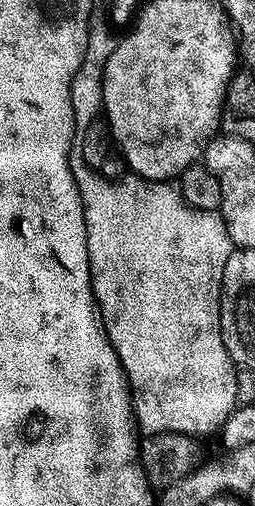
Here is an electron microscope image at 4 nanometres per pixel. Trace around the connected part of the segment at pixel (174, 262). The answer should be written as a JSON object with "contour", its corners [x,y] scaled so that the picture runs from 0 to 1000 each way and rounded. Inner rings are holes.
{"contour":[[[290,296],[275,304],[282,352],[306,370],[329,415],[337,441],[337,476],[345,478],[345,518],[353,520],[353,555],[369,587],[400,615],[400,634],[416,646],[424,668],[471,708],[478,727],[494,735],[494,753],[510,757],[510,791],[525,796],[525,826],[557,862],[643,858],[647,854],[722,854],[741,862],[804,864],[816,854],[851,856],[886,840],[886,828],[914,816],[933,798],[925,783],[929,733],[918,709],[878,684],[878,668],[863,652],[863,589],[871,587],[871,551],[878,526],[894,518],[910,484],[894,470],[894,455],[855,419],[804,419],[757,411],[722,399],[694,370],[678,362],[631,356],[565,356],[553,348],[514,346],[510,356],[412,356],[388,334],[353,330],[318,298]]]}

